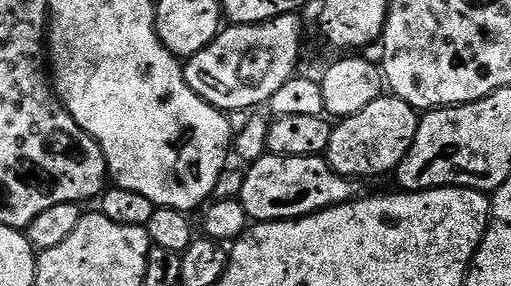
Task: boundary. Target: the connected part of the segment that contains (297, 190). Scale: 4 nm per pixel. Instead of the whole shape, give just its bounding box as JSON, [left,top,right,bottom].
[239,154,354,223]

